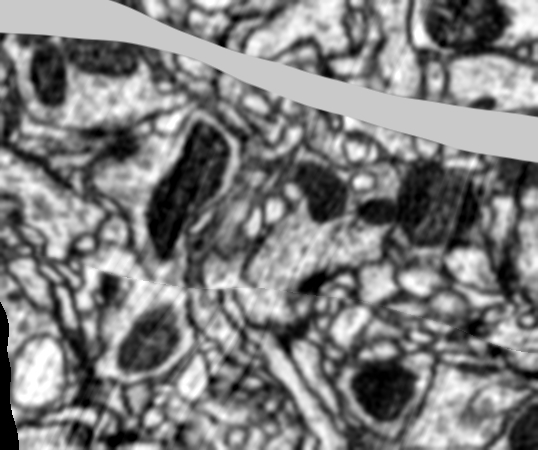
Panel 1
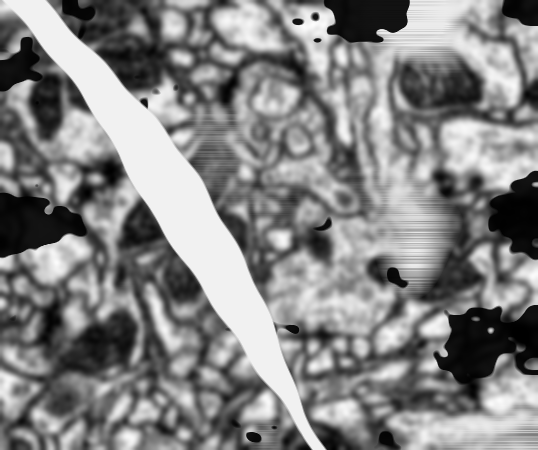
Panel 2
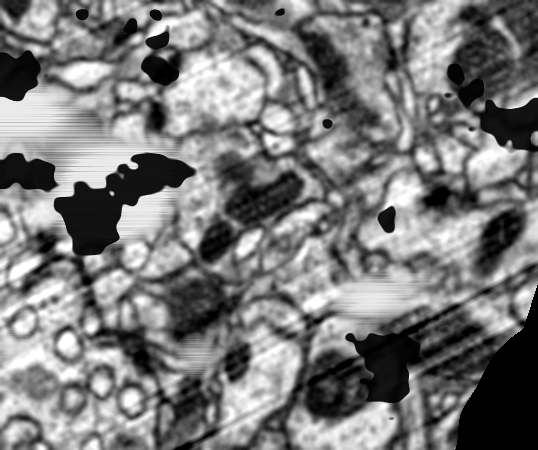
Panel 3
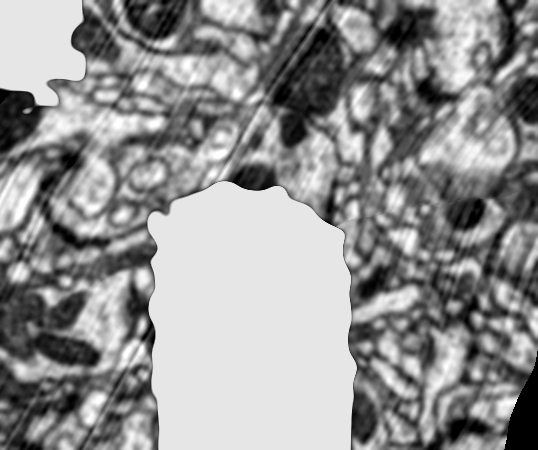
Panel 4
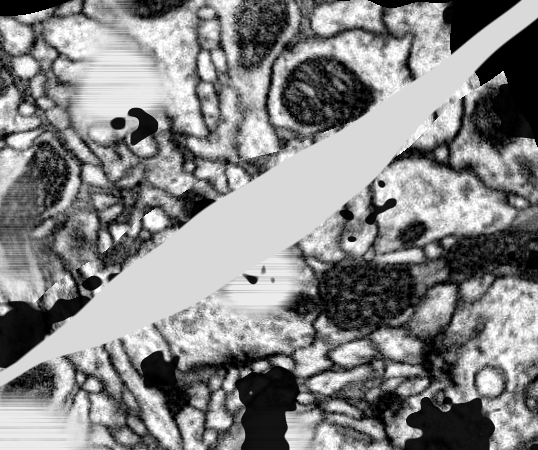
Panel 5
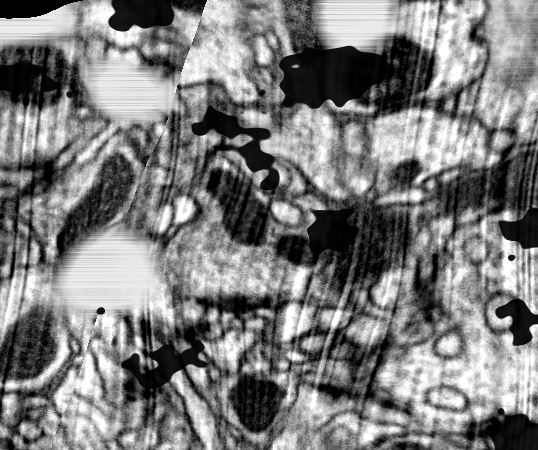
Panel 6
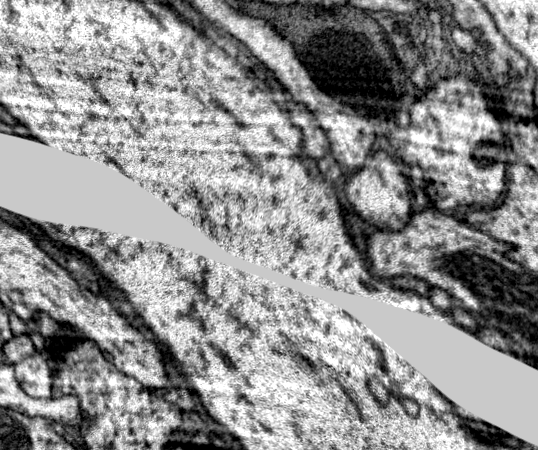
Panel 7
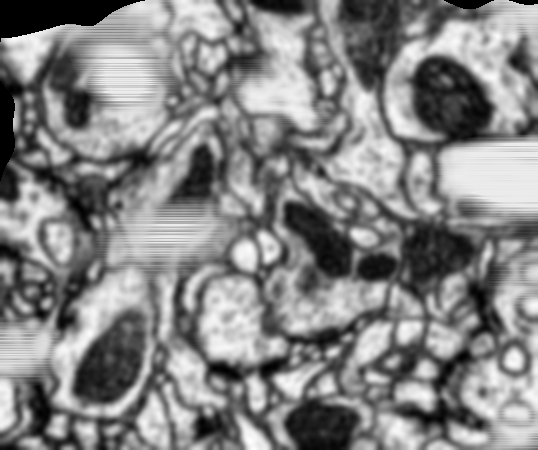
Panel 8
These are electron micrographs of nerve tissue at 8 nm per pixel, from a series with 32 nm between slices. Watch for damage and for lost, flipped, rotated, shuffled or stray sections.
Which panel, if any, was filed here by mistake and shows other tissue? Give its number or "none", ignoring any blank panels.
7

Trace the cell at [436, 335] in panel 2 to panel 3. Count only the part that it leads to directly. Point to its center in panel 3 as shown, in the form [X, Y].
[133, 249]

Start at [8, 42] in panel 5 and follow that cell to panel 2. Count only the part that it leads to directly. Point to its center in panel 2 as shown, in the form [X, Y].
[172, 24]

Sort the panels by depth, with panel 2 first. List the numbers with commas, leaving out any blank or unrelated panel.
2, 4, 5, 1, 6, 8, 3

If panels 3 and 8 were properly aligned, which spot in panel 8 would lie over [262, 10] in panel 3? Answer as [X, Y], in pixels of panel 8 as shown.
[146, 309]

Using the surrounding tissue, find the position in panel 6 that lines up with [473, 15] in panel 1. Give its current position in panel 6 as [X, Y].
[399, 68]

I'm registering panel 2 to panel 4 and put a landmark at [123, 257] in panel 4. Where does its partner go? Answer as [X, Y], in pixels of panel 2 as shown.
[226, 145]

